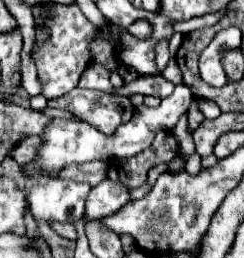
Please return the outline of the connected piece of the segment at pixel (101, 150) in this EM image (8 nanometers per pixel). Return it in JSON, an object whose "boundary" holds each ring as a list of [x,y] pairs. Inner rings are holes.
{"boundary":[[[180,83],[176,85],[174,93],[166,99],[160,101],[158,107],[146,107],[140,105],[134,113],[134,117],[120,125],[118,131],[108,137],[104,133],[100,133],[98,129],[94,129],[92,125],[88,125],[86,121],[66,121],[66,119],[52,119],[50,125],[46,127],[46,131],[42,133],[42,137],[46,139],[46,143],[40,149],[40,157],[34,159],[32,163],[28,163],[26,167],[22,167],[22,175],[30,177],[30,179],[50,179],[56,177],[58,171],[66,165],[72,163],[88,163],[88,161],[112,161],[112,159],[122,159],[122,157],[132,157],[144,149],[148,149],[156,137],[156,133],[160,129],[164,131],[172,131],[178,123],[178,119],[188,111],[190,103],[194,101],[194,95],[190,91],[188,85]]]}

